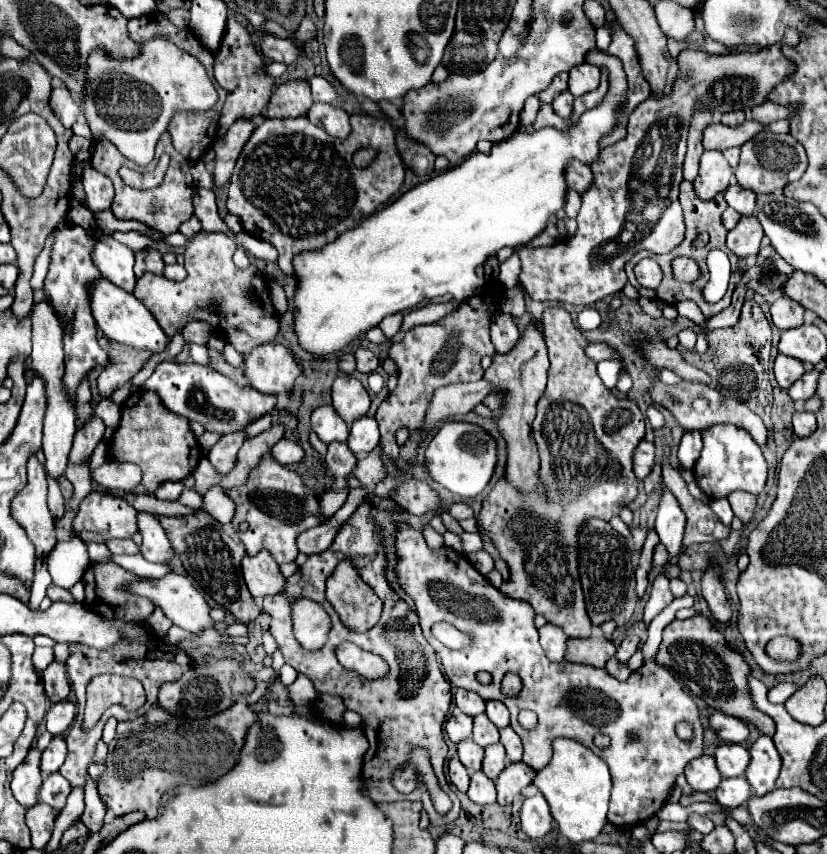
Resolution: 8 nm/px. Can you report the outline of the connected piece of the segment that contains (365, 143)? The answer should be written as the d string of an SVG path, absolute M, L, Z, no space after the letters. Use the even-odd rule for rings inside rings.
M352 114L352 132L346 138L334 138L324 128L312 126L306 116L300 118L266 118L258 124L246 142L228 184L228 212L240 216L244 230L256 238L268 240L278 250L278 266L292 274L292 256L304 250L318 250L334 242L344 230L354 228L362 214L376 212L394 196L404 182L404 166L396 150L392 126L372 114ZM360 148L374 148L376 158L366 168L356 168L352 154Z

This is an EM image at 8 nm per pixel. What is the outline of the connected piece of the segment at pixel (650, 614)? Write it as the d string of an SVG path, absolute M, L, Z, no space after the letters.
M658 574L654 578L654 586L652 586L650 598L648 598L646 608L644 608L644 624L648 626L672 600L674 600L674 596L668 588L668 578L664 574Z

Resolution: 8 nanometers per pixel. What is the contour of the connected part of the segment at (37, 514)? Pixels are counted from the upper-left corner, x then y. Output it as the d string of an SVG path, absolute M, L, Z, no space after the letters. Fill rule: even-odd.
M36 454L28 458L28 484L10 504L12 518L26 530L26 536L36 546L36 556L46 558L56 546L54 518L46 506L46 476Z

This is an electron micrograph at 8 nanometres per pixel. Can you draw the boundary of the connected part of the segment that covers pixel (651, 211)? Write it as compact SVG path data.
M787 29L783 40L760 52L740 52L740 54L708 54L702 50L682 50L678 54L678 76L672 84L670 94L660 94L660 98L650 96L630 114L628 134L624 140L616 142L610 148L604 148L602 154L592 162L594 182L586 192L580 194L582 208L576 216L578 228L572 238L560 240L544 248L524 248L518 252L522 260L520 284L532 300L542 302L564 302L574 306L590 306L606 296L620 292L626 284L624 264L640 250L650 250L654 254L666 254L684 240L684 222L682 208L678 202L678 186L682 182L682 162L686 154L686 136L690 120L698 110L708 112L732 112L736 108L758 106L766 100L768 90L776 86L782 78L788 76L792 64L780 52L784 44L796 45L800 41L795 30Z

